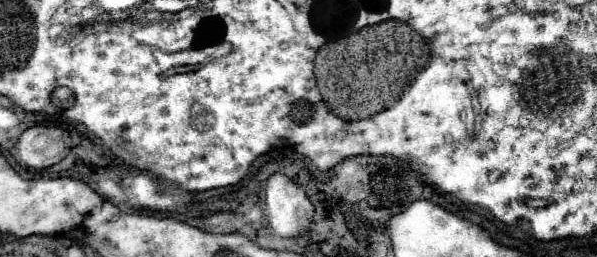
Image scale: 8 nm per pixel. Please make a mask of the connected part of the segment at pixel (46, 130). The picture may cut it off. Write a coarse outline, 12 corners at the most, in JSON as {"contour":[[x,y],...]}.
{"contour":[[36,125],[18,141],[18,163],[44,169],[70,151],[70,133]]}

